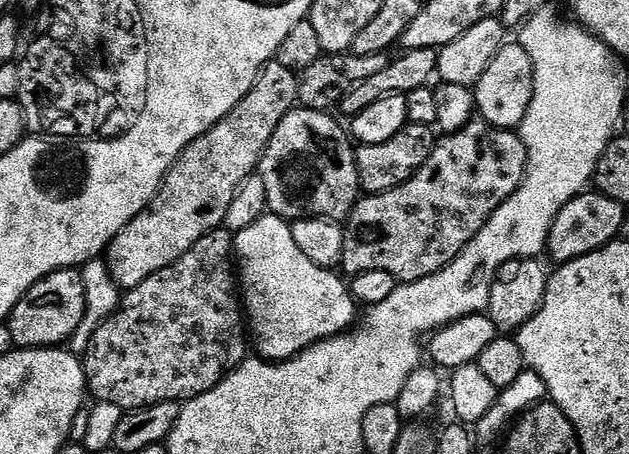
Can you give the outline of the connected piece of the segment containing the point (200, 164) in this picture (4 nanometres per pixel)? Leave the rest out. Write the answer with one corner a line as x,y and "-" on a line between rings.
272,60
264,66
257,76
253,88
247,95
212,128
207,130
193,144
184,148
183,155
171,165
170,172
165,176
163,186
146,210
138,214
128,226
114,238
105,251
105,261
113,280
119,285
120,291
126,292
137,288
149,276
169,268
185,252
189,252
209,232
220,229
225,220
225,212
229,212
229,204
233,204
233,192
250,174
256,173
259,161
263,159
269,140
273,140
273,132
277,132
277,124
285,120
290,110
296,109
299,99
299,78
296,71
285,68
278,60

